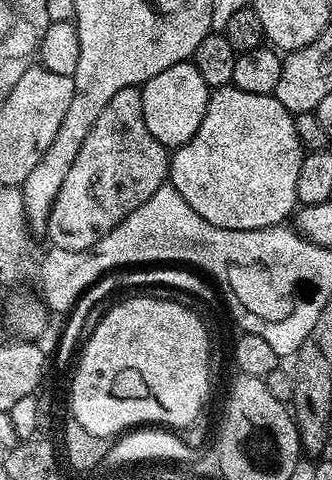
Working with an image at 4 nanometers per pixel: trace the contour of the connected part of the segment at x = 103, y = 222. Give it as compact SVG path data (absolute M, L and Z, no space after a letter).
M137 86L122 88L119 92L116 92L116 96L112 96L112 100L108 100L108 104L104 104L104 112L100 112L100 116L96 116L96 124L88 132L84 144L80 144L80 152L76 152L76 160L72 160L72 168L68 168L68 176L64 176L64 184L60 184L60 192L52 204L52 212L48 216L48 224L45 229L45 233L50 234L49 245L60 250L76 252L77 254L82 253L84 250L93 250L94 246L105 234L112 232L112 228L116 228L116 224L120 224L129 214L136 212L136 208L140 208L140 204L144 204L144 200L148 200L148 196L152 196L152 192L156 192L156 188L163 186L169 173L170 154L167 147L162 146L160 140L156 140L156 136L152 136L152 132L148 132L148 124L144 124L144 104L142 103L141 89Z

